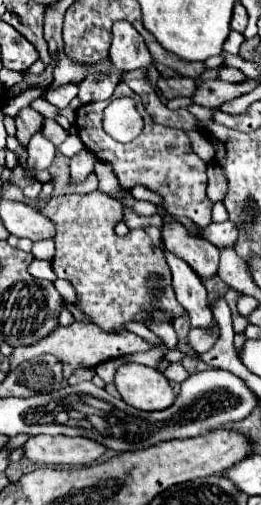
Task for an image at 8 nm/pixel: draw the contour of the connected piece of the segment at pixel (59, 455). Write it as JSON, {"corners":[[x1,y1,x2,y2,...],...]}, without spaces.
{"corners":[[30,436,24,444,24,454,32,462,80,466,96,462,108,448,90,438,70,436]]}

